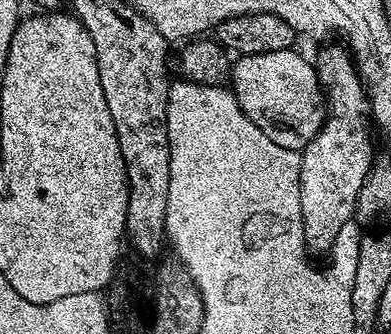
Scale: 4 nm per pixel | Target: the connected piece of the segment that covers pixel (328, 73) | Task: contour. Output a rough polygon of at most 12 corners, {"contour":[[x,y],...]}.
{"contour":[[345,47],[315,58],[327,112],[300,150],[305,247],[328,254],[375,160]]}

